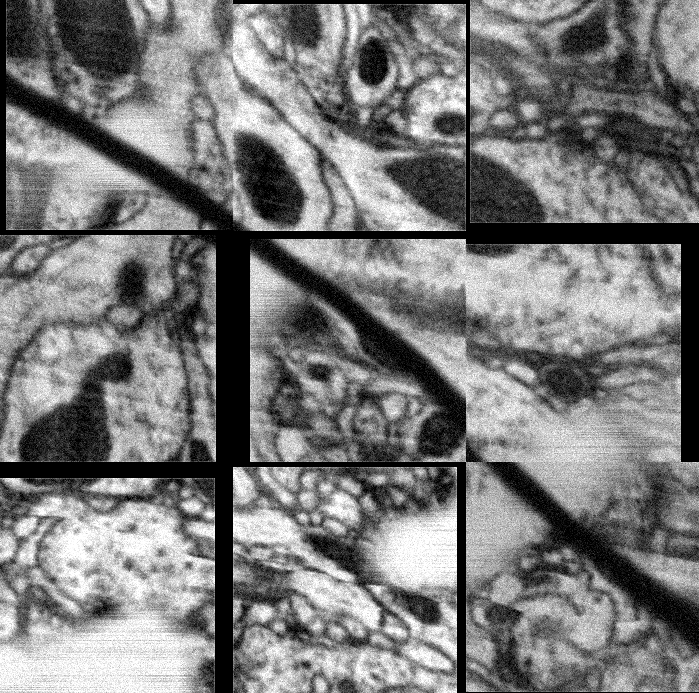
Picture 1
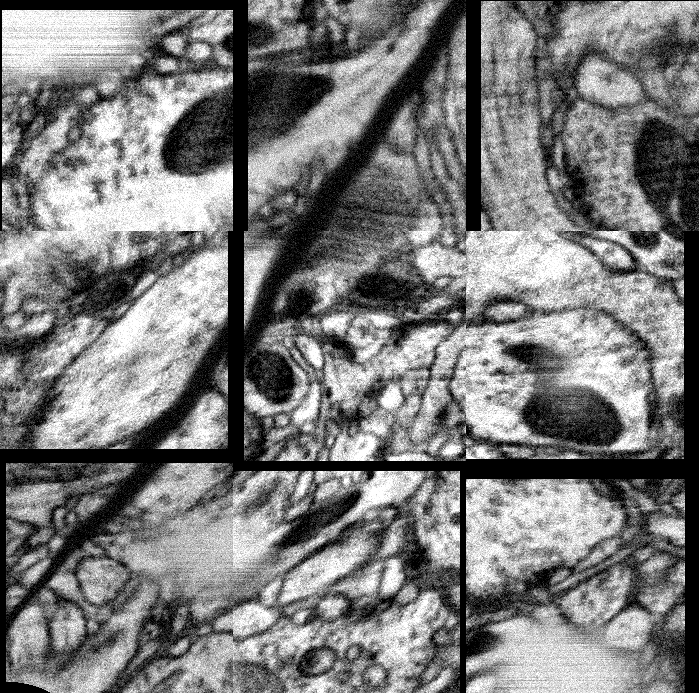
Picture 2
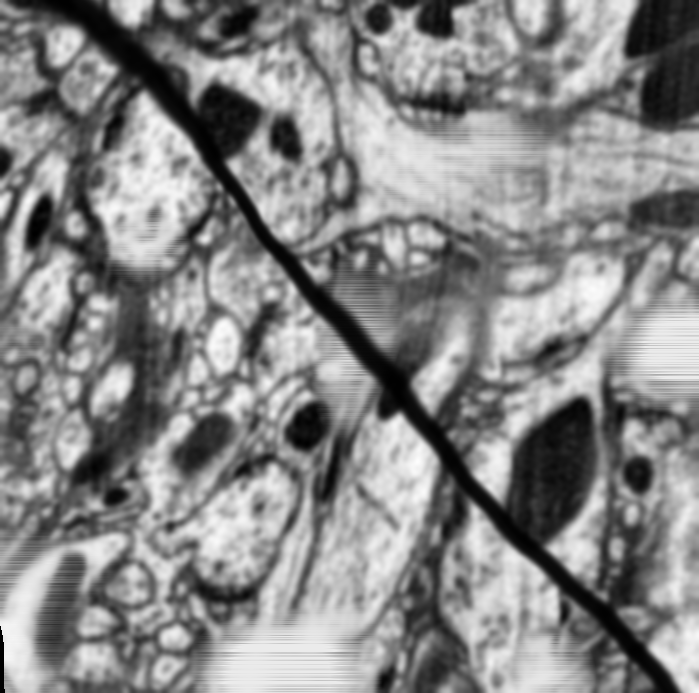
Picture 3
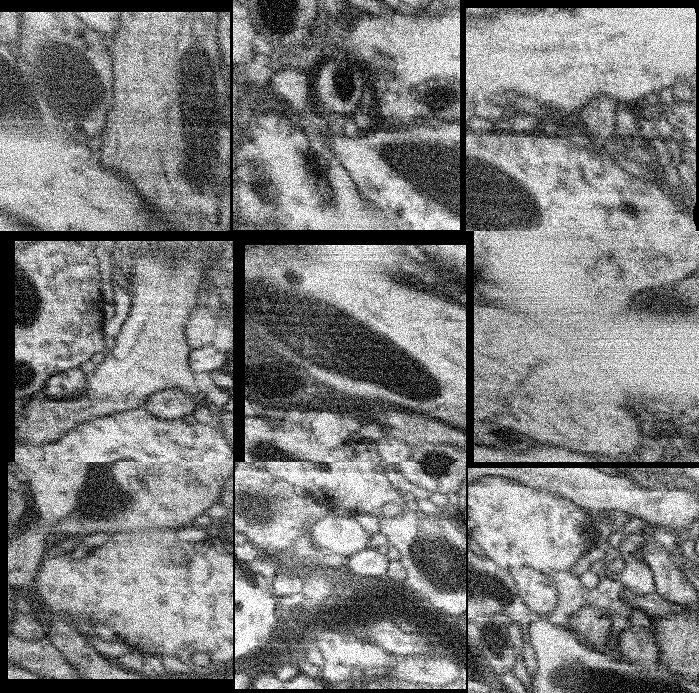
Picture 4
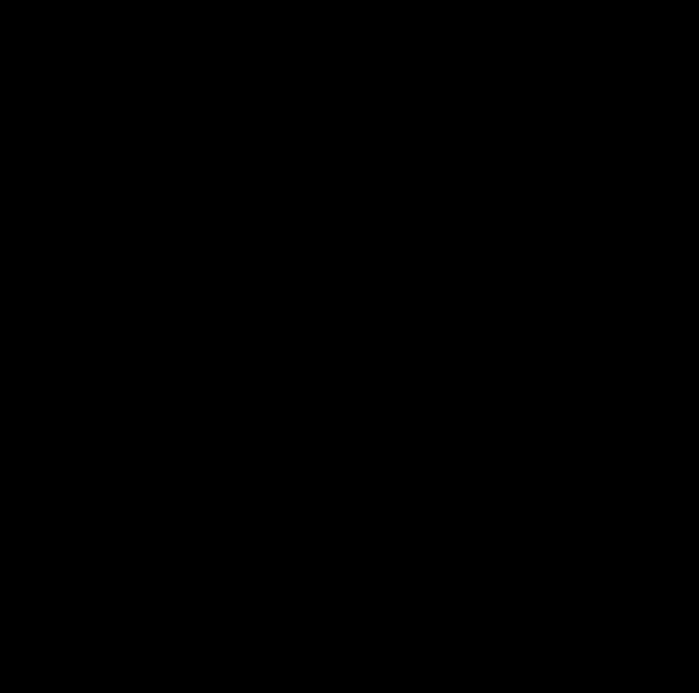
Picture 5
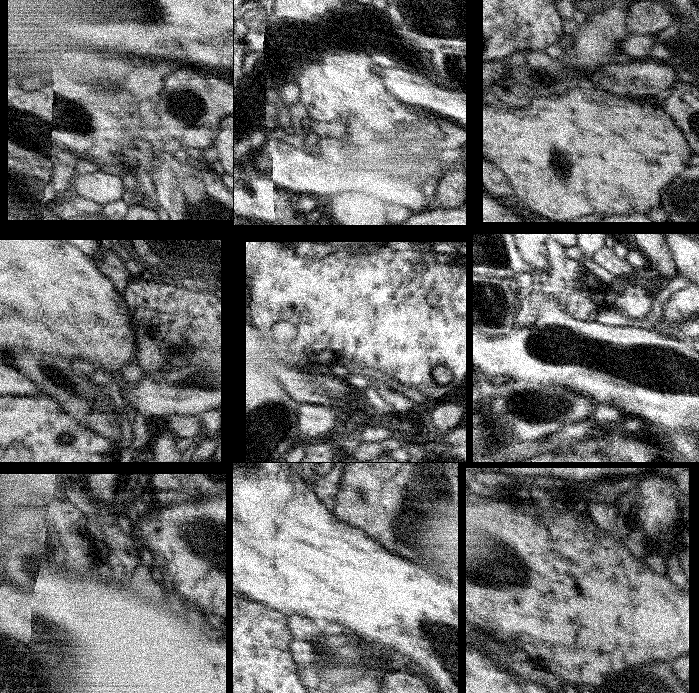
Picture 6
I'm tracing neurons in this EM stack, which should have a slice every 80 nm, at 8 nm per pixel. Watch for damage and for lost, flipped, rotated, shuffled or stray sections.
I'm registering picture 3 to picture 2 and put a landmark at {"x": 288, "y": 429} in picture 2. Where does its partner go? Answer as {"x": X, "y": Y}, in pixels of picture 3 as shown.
{"x": 260, "y": 429}

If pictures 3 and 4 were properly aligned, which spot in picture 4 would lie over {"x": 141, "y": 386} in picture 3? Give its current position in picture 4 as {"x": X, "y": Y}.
{"x": 379, "y": 609}

